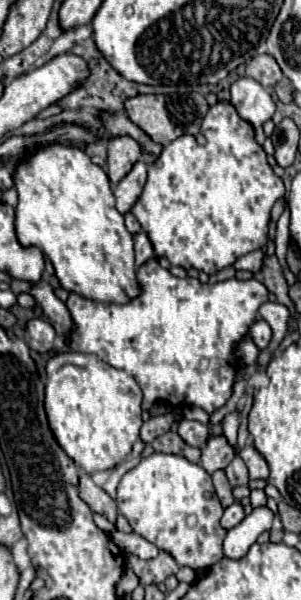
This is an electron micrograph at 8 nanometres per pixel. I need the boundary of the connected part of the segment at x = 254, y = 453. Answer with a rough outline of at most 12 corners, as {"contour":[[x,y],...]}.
{"contour":[[244,448],[240,458],[250,480],[268,478],[268,464],[256,448]]}

